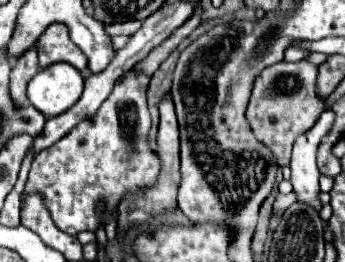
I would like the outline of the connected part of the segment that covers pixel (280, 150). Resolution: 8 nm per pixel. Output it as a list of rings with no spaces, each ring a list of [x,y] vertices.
[[[301,60],[301,62],[277,62],[267,66],[253,82],[253,92],[245,110],[245,118],[251,124],[253,134],[259,142],[263,142],[275,156],[277,164],[289,166],[291,148],[297,136],[307,132],[317,116],[325,110],[325,100],[317,100],[315,94],[315,78],[317,66]]]

